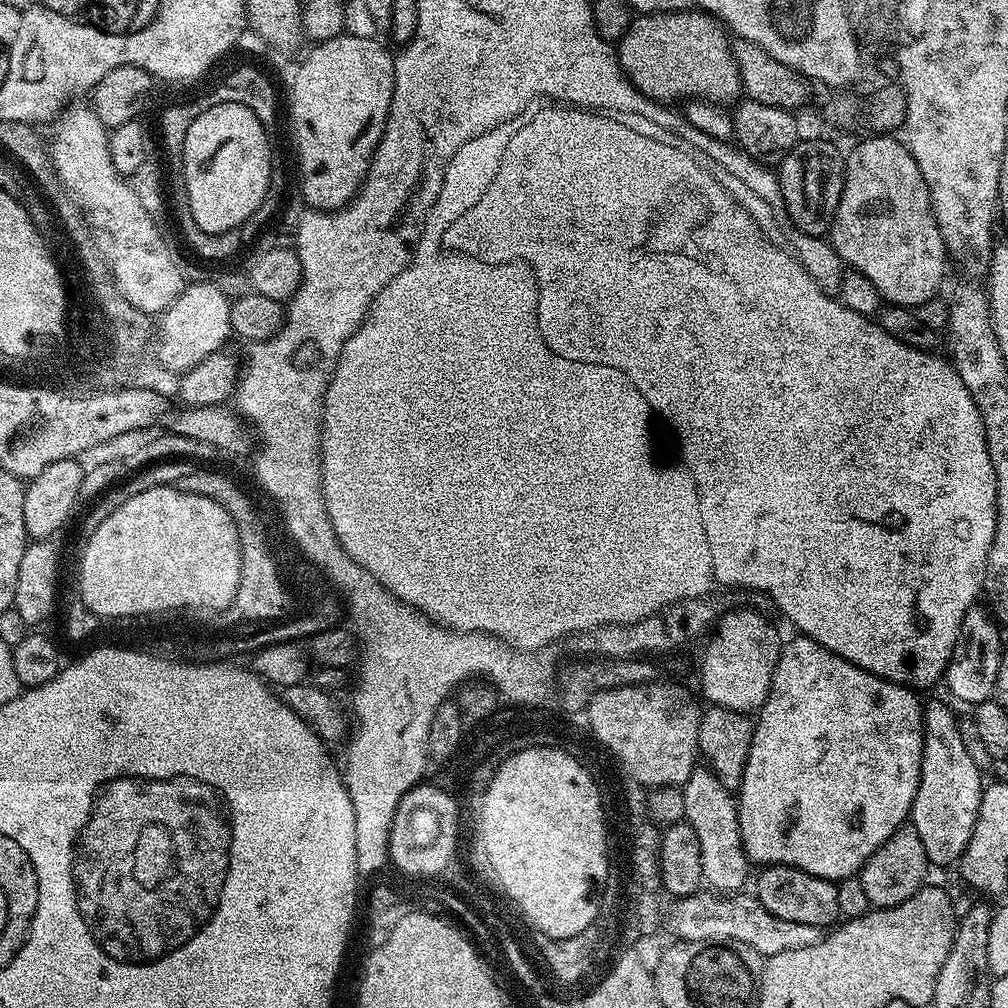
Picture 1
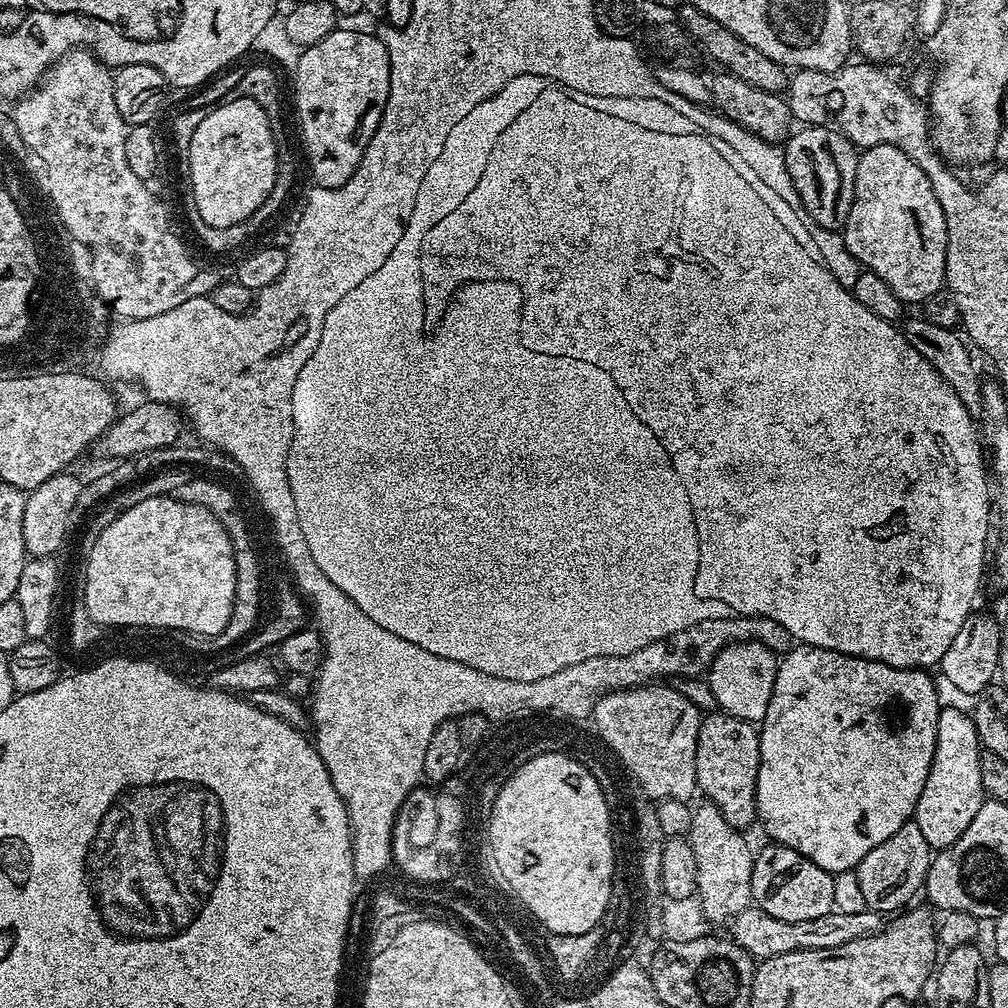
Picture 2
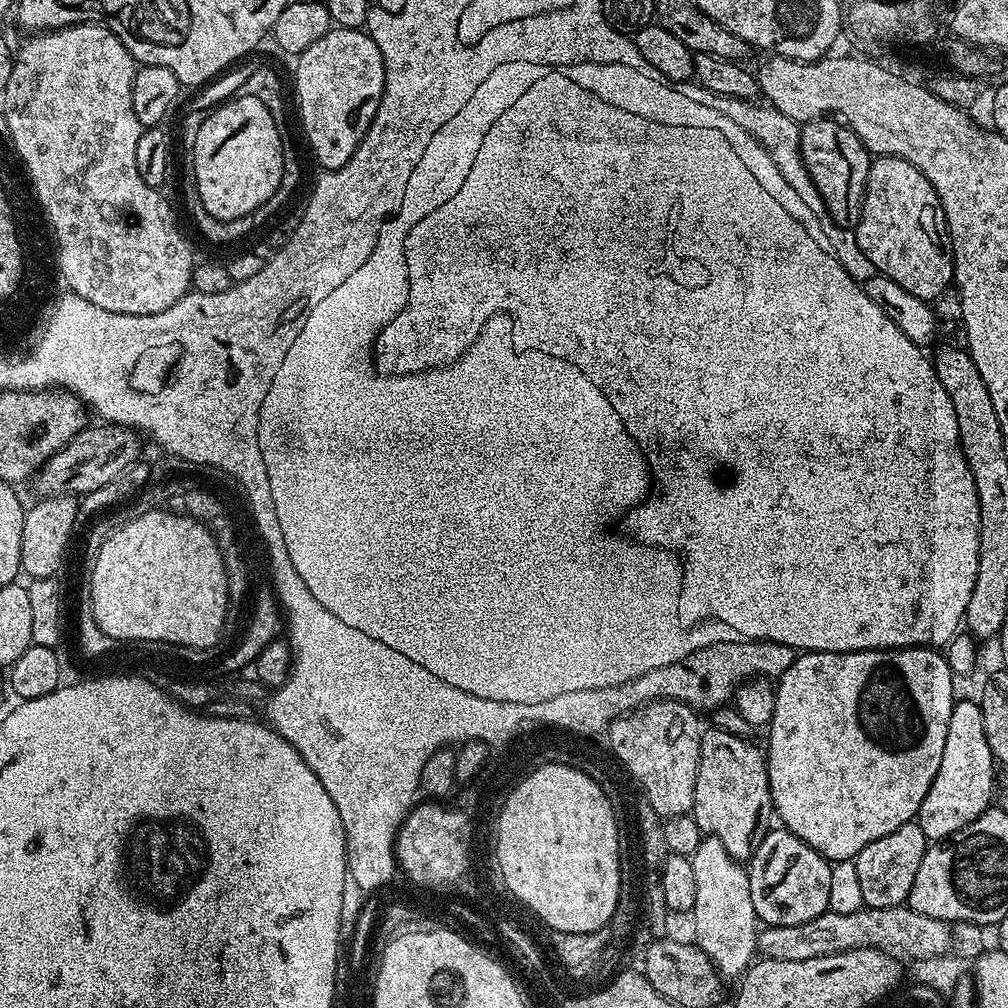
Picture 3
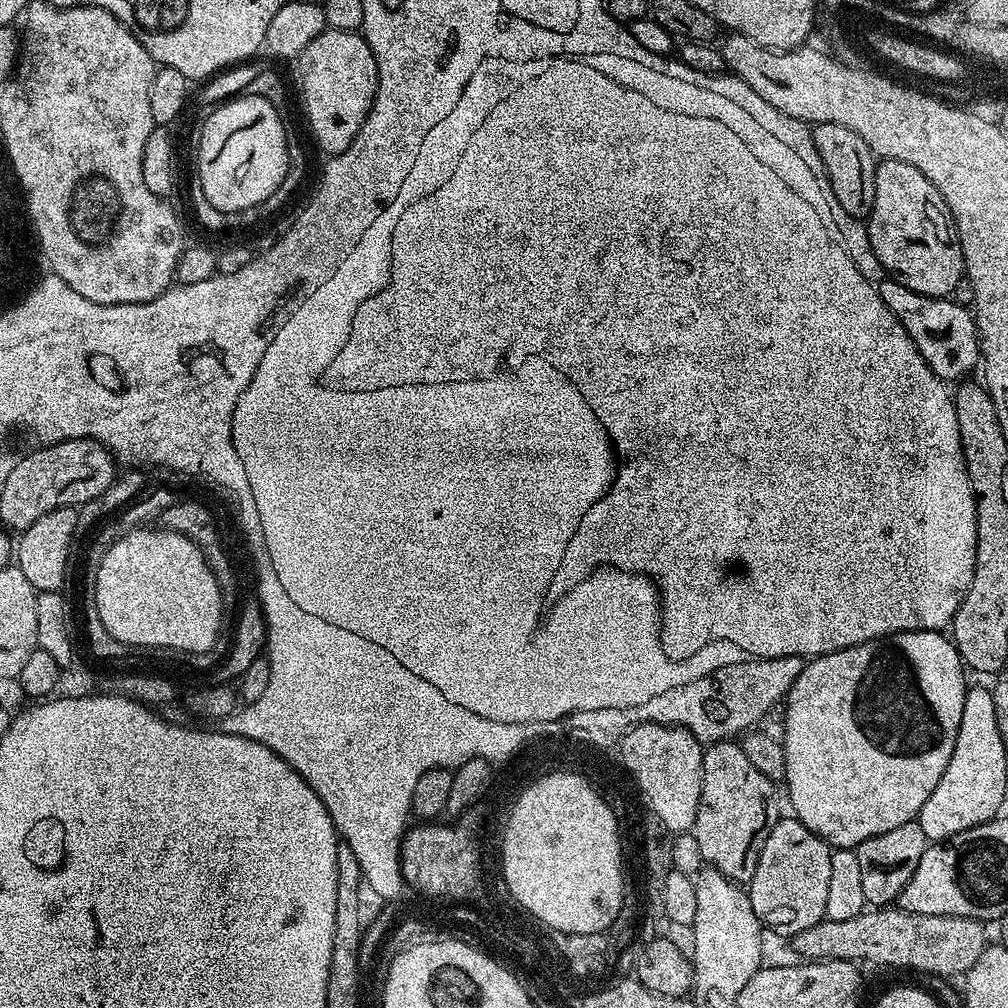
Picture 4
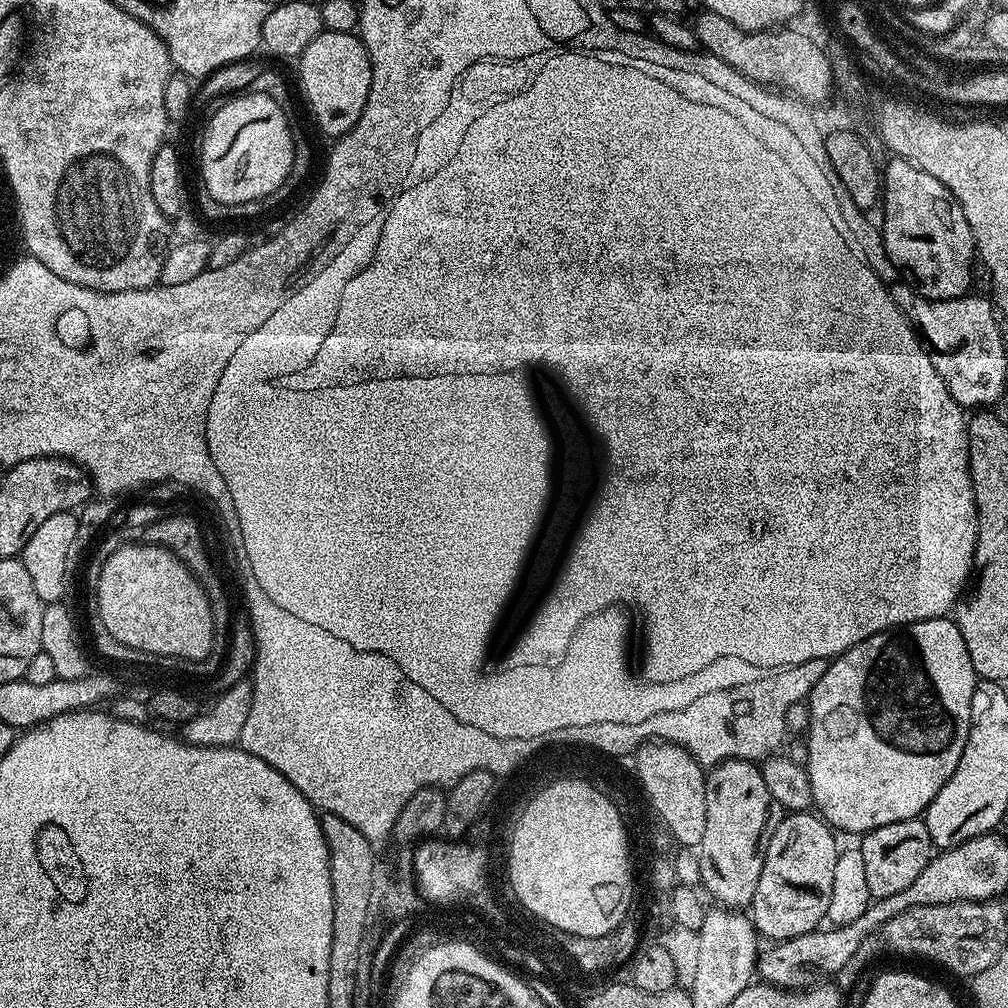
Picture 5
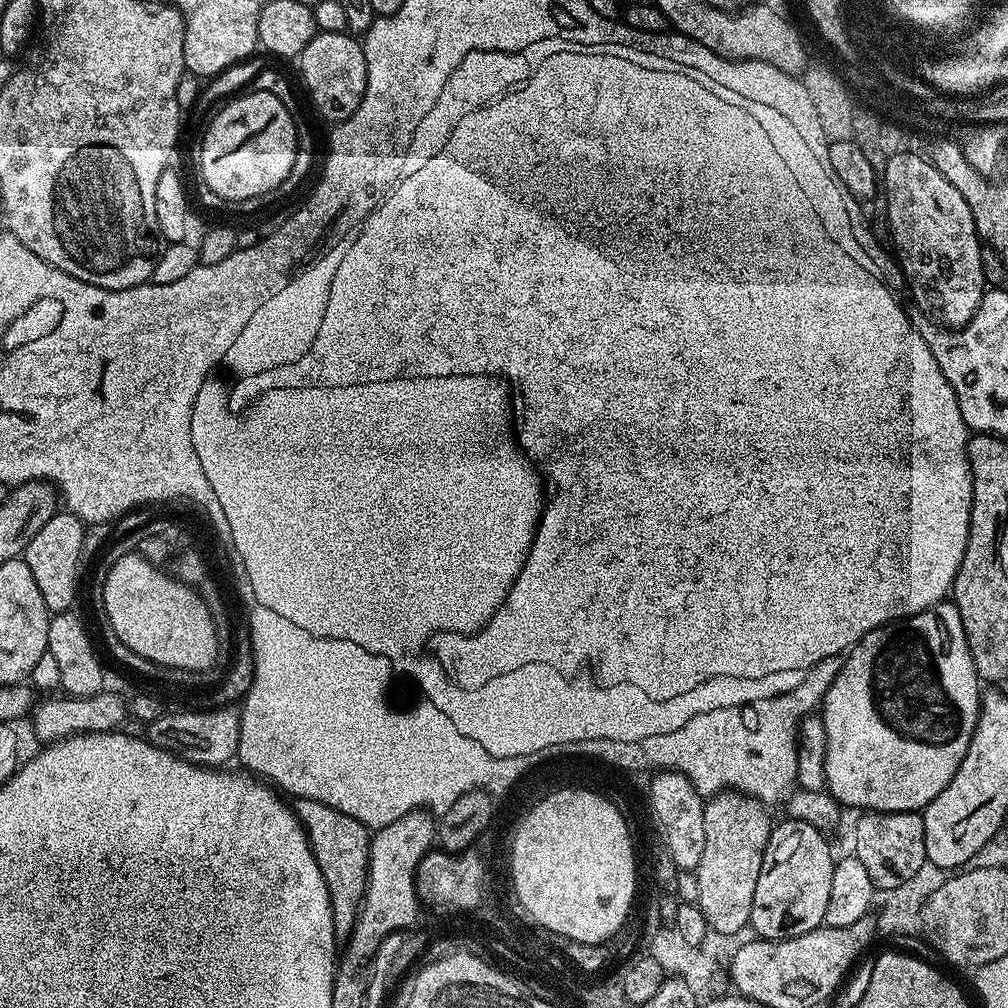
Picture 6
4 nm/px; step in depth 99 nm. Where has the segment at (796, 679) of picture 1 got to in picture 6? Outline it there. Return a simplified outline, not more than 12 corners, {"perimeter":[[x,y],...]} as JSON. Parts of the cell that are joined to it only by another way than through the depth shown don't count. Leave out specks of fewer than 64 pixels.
{"perimeter":[[955,603],[870,630],[822,701],[845,809],[920,812],[982,681]]}

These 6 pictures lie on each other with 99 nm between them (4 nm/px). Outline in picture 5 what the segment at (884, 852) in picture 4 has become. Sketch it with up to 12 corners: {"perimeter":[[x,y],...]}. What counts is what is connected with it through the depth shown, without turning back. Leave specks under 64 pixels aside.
{"perimeter":[[920,818],[863,833],[873,900],[906,890],[934,855]]}

